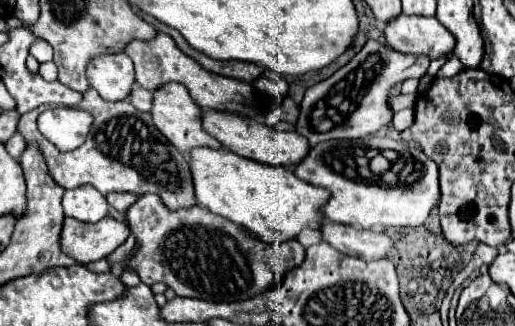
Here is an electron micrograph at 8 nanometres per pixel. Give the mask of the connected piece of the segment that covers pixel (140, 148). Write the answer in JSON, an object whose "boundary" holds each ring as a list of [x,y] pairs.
{"boundary":[[[88,89],[84,93],[78,107],[94,115],[94,125],[86,141],[78,149],[68,153],[52,145],[36,127],[38,115],[48,109],[46,105],[24,113],[18,123],[18,131],[24,135],[24,139],[36,141],[40,145],[54,181],[58,181],[64,189],[92,185],[102,195],[114,191],[132,195],[156,193],[162,199],[162,203],[174,211],[196,205],[190,165],[186,157],[178,149],[174,149],[174,145],[170,145],[170,141],[156,129],[150,113],[138,111],[128,101],[110,103],[102,99],[94,89]]]}

